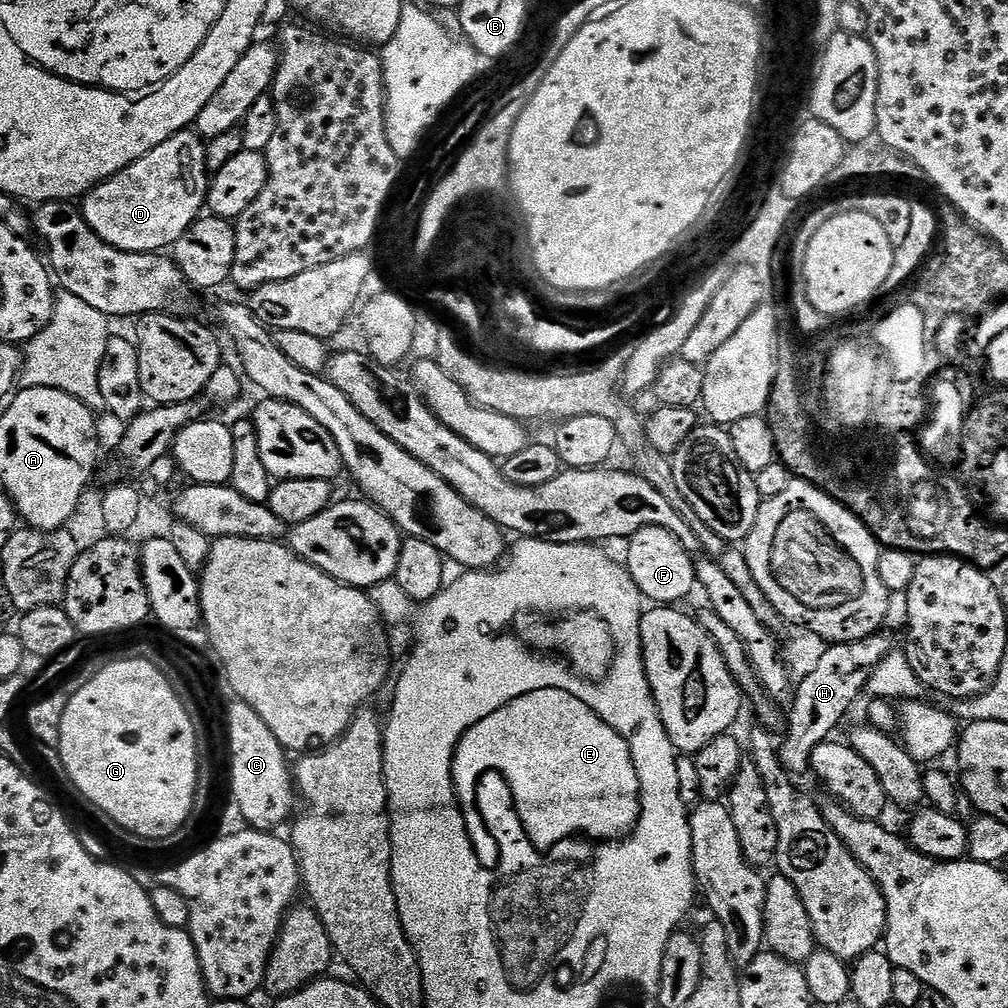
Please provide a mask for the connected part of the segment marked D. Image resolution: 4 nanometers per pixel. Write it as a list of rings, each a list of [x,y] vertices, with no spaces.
[[[185,130],[178,134],[174,134],[170,138],[166,138],[166,142],[162,142],[162,146],[154,146],[154,150],[150,150],[150,154],[138,158],[138,162],[134,162],[130,166],[123,168],[117,176],[112,176],[108,180],[103,180],[98,187],[93,188],[82,200],[84,217],[89,226],[94,230],[94,234],[98,234],[98,238],[102,238],[110,246],[114,246],[118,250],[126,250],[127,252],[163,253],[165,250],[171,249],[178,242],[178,238],[182,238],[182,234],[186,234],[186,230],[190,225],[200,219],[208,202],[210,168],[208,172],[208,152],[204,147],[206,147],[205,141],[201,139],[195,131]]]

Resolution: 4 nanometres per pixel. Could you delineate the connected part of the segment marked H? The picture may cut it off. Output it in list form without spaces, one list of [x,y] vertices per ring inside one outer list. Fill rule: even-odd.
[[[884,634],[870,636],[867,640],[855,640],[849,644],[829,643],[826,654],[819,661],[818,666],[810,674],[799,680],[796,685],[796,697],[790,705],[792,717],[789,720],[787,717],[786,720],[788,737],[782,740],[782,743],[779,745],[780,761],[789,776],[801,778],[800,776],[809,775],[814,750],[833,735],[832,731],[843,722],[844,715],[855,706],[856,699],[862,694],[865,695],[868,679],[871,678],[874,670],[880,665],[881,660],[888,655],[889,651],[890,645],[888,645],[888,640],[884,637]]]

